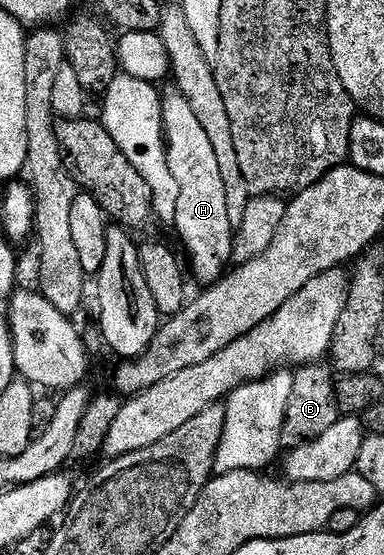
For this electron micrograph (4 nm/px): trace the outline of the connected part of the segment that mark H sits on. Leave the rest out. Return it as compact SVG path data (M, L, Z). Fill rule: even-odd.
M165 89L160 108L170 176L174 176L174 184L178 184L177 211L172 226L186 248L195 278L202 286L213 285L225 275L226 264L231 263L234 233L228 219L222 172L218 172L218 156L214 156L210 136L206 136L202 124L198 124L194 108L186 104L186 96L182 96L180 90Z

